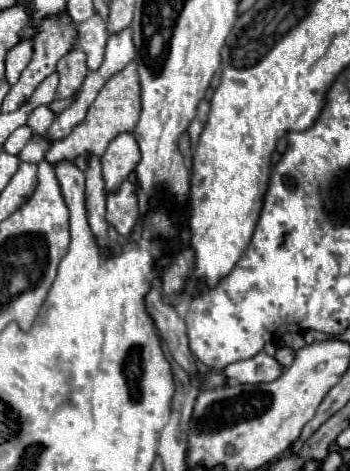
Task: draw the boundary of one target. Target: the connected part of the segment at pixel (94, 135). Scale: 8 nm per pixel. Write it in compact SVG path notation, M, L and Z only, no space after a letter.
M129 63L123 71L115 73L99 91L97 99L89 107L89 113L81 125L73 129L69 137L63 141L55 141L53 147L47 151L47 161L51 165L57 165L61 161L75 161L81 157L81 153L95 153L101 157L107 149L107 145L121 133L131 133L139 121L141 113L141 99L139 99L139 75L137 75L137 65Z

